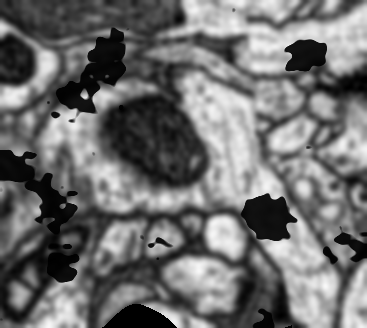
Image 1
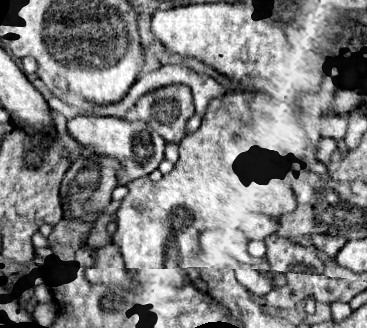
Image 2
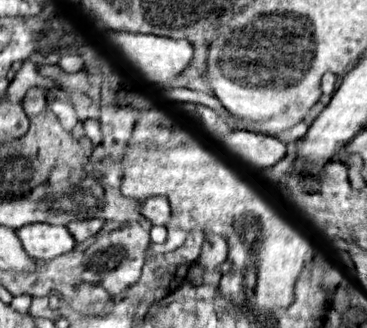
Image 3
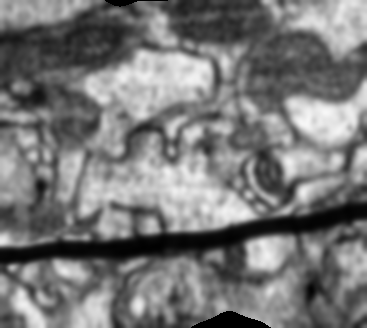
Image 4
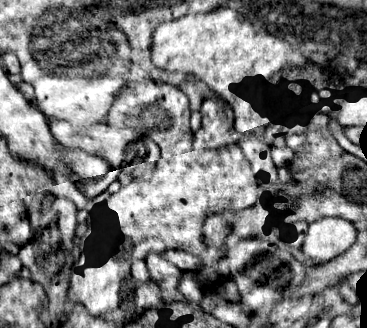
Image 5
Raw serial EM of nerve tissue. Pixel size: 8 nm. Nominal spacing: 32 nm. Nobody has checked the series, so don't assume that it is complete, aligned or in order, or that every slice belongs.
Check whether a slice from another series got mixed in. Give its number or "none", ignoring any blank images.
1

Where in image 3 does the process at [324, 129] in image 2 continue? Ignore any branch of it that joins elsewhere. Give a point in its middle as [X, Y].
[87, 109]

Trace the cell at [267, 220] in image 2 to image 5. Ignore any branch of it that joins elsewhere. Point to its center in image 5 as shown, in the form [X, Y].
[215, 231]

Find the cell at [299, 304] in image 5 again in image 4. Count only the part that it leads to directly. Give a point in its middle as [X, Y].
[79, 272]

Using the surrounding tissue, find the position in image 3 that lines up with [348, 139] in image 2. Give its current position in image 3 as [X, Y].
[73, 119]

